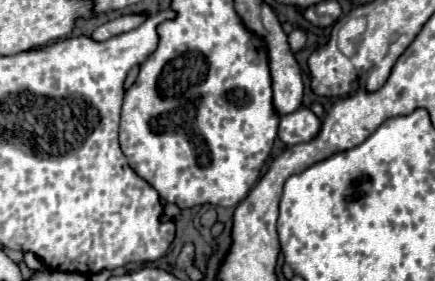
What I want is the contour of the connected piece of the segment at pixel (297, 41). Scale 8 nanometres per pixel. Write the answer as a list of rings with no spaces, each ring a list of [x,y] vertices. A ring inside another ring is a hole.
[[[292,31],[290,35],[288,35],[288,45],[290,45],[290,49],[294,51],[294,53],[298,53],[302,47],[305,46],[307,37],[304,35],[304,31]]]

